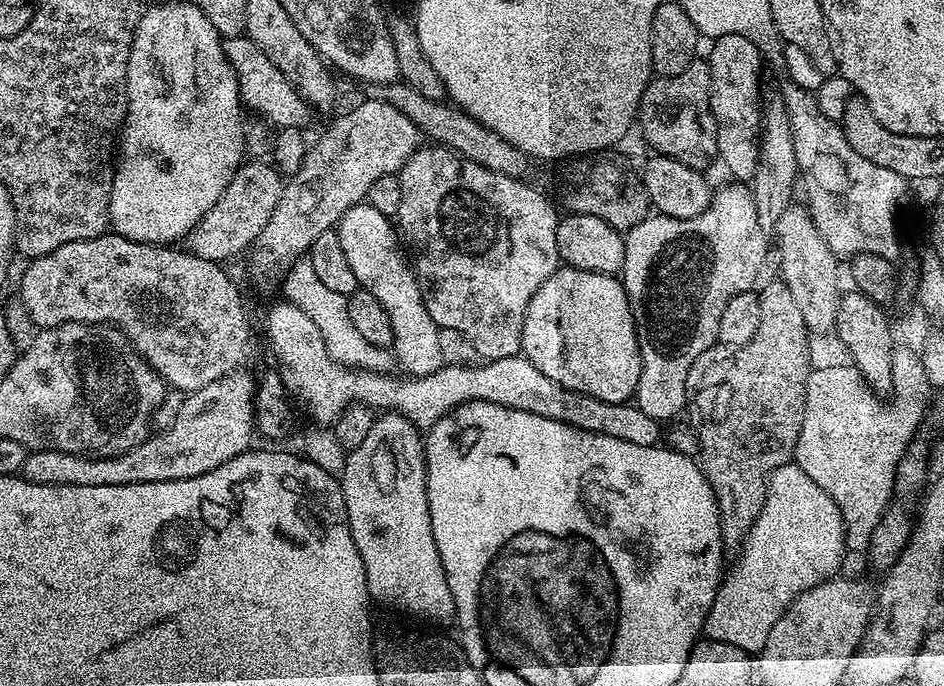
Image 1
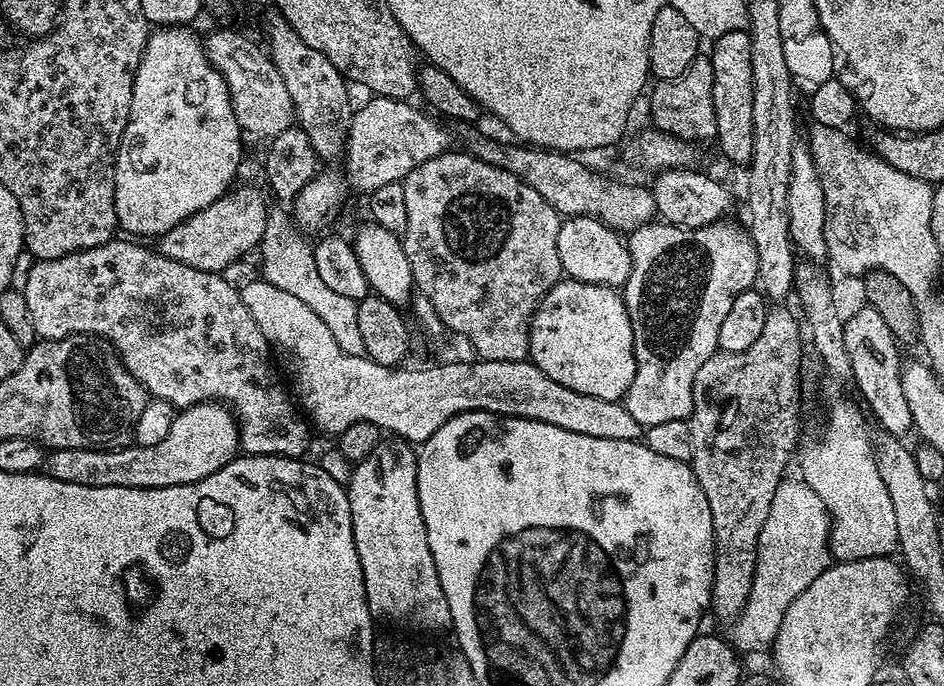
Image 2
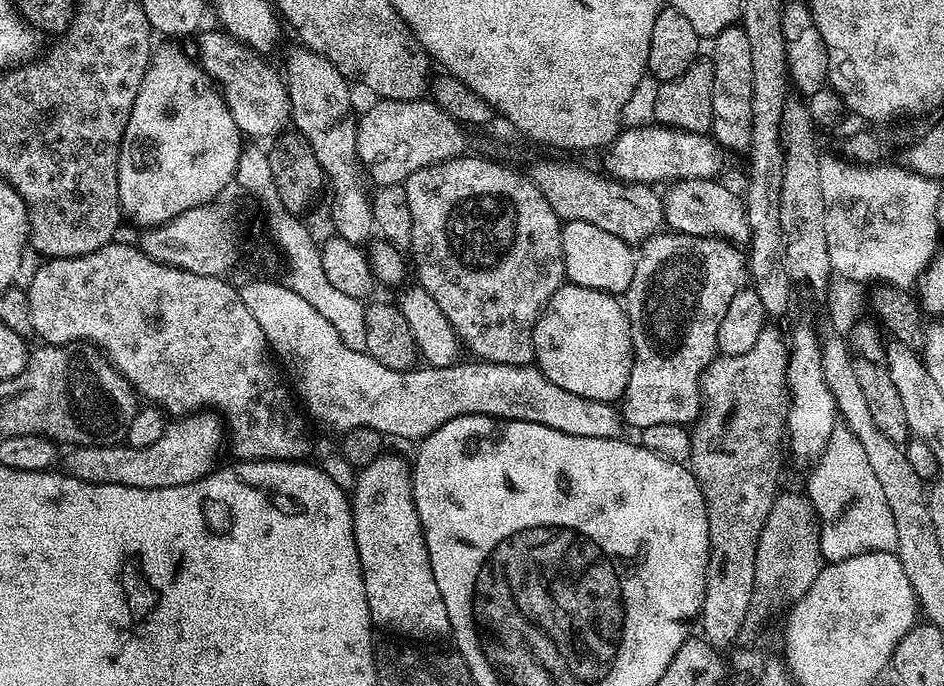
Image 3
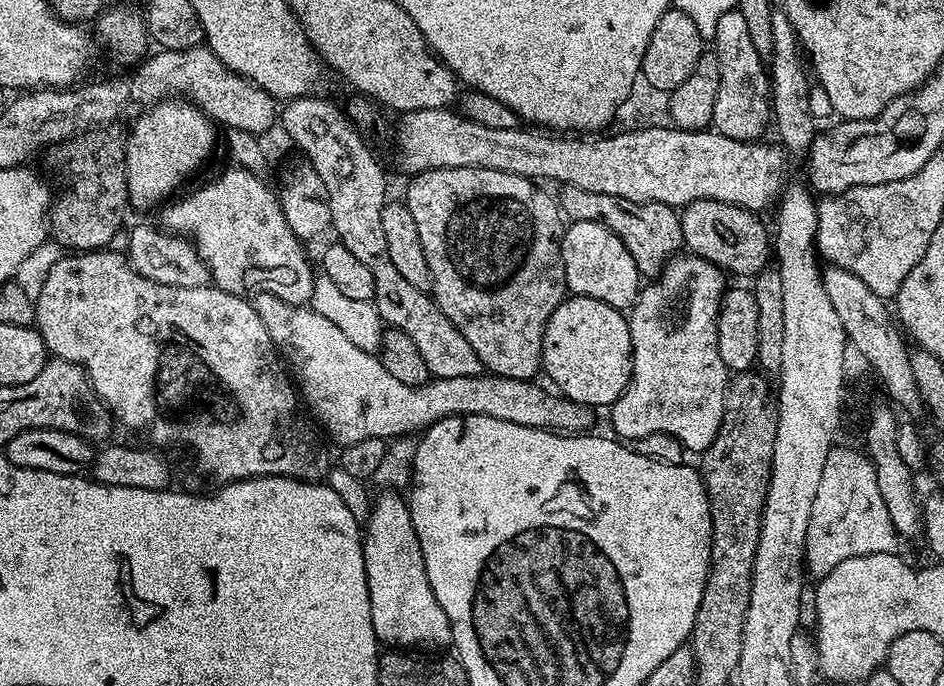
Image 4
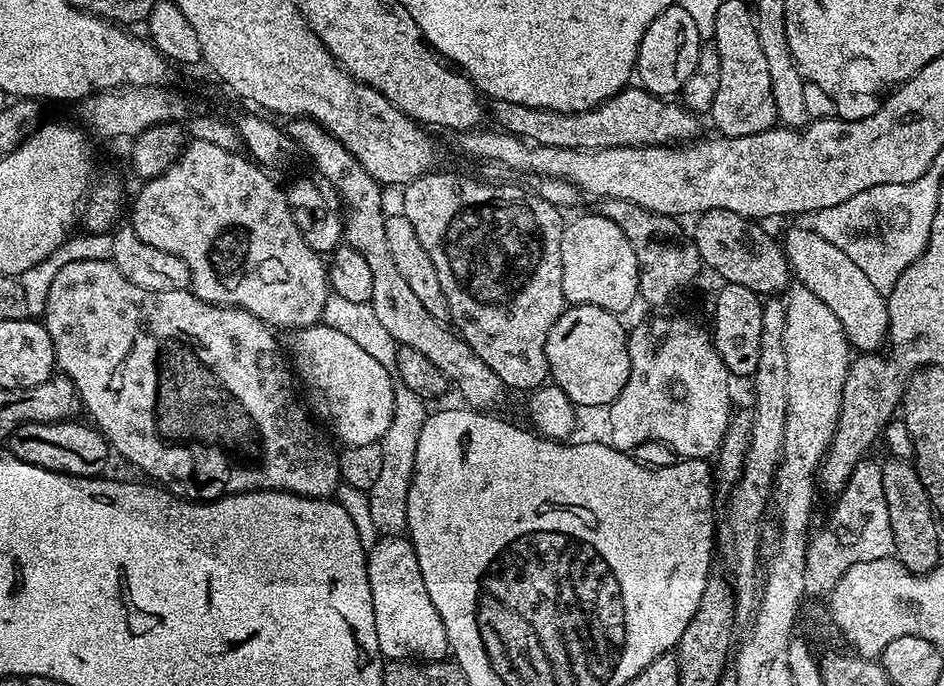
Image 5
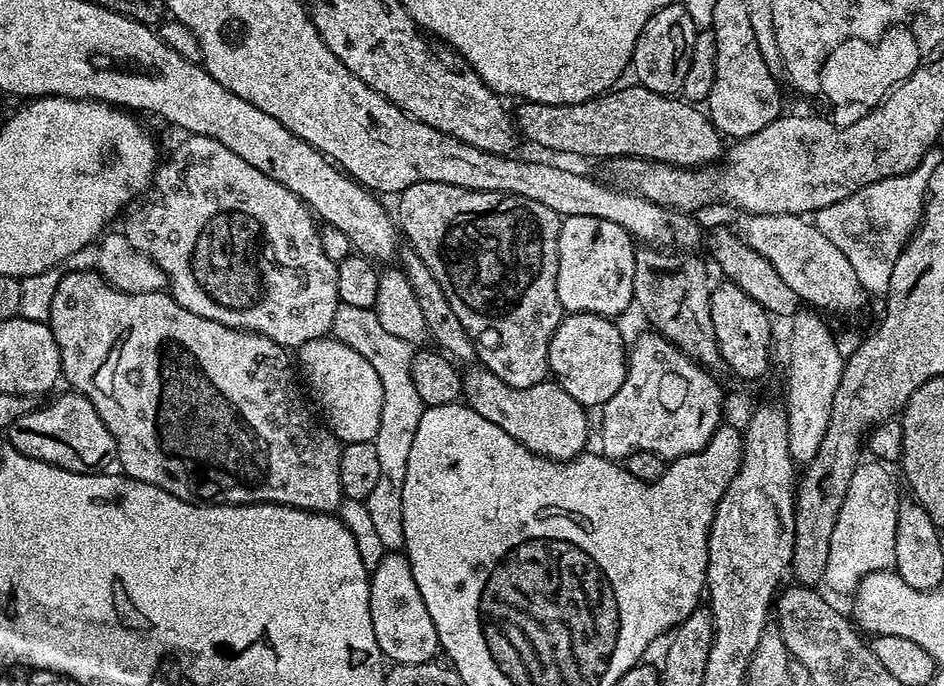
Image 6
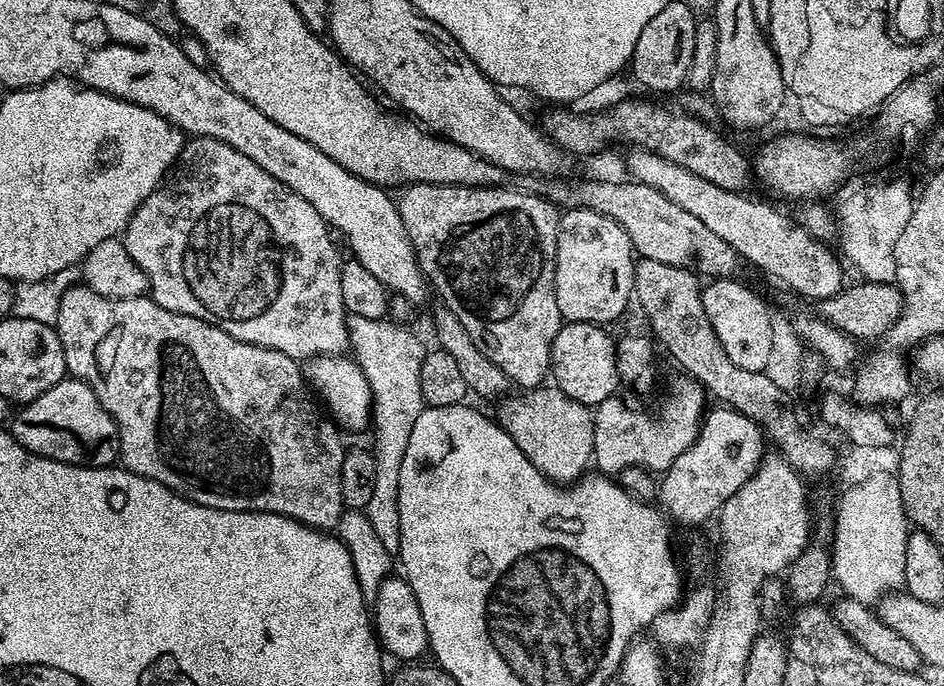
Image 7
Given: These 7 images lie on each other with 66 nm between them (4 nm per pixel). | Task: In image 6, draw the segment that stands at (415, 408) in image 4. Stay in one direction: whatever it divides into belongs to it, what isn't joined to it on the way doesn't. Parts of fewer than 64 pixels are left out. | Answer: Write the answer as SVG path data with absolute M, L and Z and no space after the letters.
M335 338L310 340L298 348L298 368L302 373L323 423L341 445L375 441L378 424L386 411L384 387L370 362L350 346Z

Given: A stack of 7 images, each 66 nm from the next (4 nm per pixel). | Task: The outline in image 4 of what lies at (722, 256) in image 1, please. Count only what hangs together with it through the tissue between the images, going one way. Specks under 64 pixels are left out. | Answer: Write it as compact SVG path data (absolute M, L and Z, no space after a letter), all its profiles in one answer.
M677 254L671 257L668 263L660 269L655 279L641 287L640 295L636 297L636 302L632 305L628 316L628 329L632 339L632 377L626 386L626 390L622 390L620 397L610 406L612 428L617 432L613 433L621 441L635 442L648 434L668 434L673 435L689 453L696 452L696 454L703 454L715 442L720 423L724 421L724 398L726 385L730 380L729 370L722 362L722 354L718 354L718 330L716 329L716 320L720 316L720 302L723 300L726 291L724 279L726 279L724 269L719 268L717 264L712 264L706 258L693 254Z

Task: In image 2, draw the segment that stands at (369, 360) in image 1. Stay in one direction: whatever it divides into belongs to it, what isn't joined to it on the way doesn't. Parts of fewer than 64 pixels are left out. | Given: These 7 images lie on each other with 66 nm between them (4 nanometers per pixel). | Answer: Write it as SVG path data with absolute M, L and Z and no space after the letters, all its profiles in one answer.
M273 207L268 213L264 238L258 245L258 252L264 255L263 279L278 286L278 290L286 290L286 294L294 294L294 298L300 299L305 306L310 306L310 310L314 310L314 314L318 314L318 318L326 322L330 334L334 334L334 342L338 342L343 352L351 356L365 355L361 331L358 330L356 304L350 298L326 286L326 282L322 282L322 277L318 274L318 265L314 262L313 245L310 240L308 244L307 238L304 237L307 235L303 231L291 232L288 229L290 226L293 227L294 222L285 209L284 212Z

